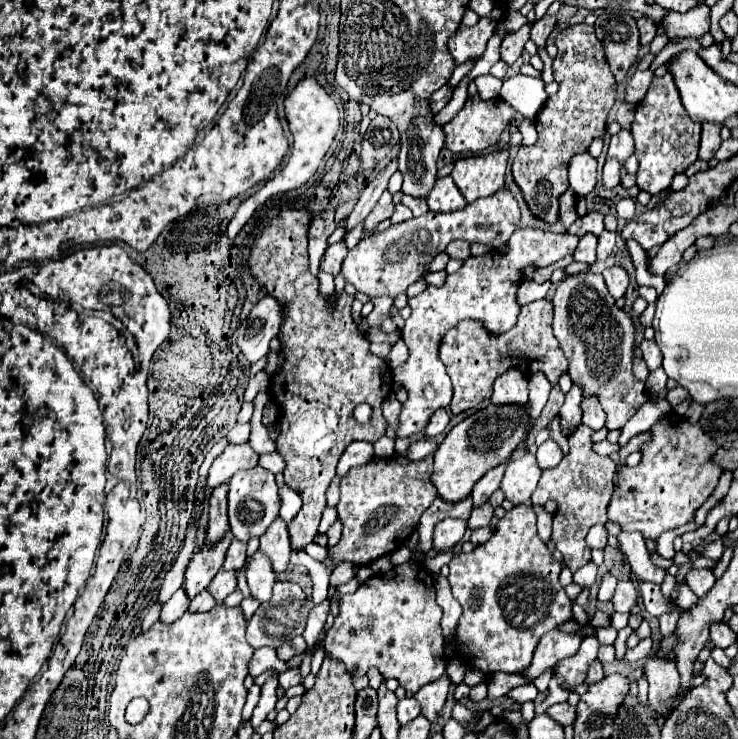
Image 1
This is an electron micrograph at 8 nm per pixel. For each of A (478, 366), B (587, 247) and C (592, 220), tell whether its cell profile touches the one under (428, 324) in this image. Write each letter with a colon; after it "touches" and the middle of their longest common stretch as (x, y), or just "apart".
A: touches (451, 330)
B: touches (576, 245)
C: touches (572, 233)

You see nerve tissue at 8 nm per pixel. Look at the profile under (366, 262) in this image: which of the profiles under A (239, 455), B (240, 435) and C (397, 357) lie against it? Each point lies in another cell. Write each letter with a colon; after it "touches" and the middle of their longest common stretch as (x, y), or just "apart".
A: apart
B: apart
C: apart

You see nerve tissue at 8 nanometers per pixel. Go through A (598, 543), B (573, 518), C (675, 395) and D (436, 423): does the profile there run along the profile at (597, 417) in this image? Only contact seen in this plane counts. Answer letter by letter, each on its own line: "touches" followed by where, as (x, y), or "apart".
A: apart
B: touches (588, 426)
C: apart
D: apart

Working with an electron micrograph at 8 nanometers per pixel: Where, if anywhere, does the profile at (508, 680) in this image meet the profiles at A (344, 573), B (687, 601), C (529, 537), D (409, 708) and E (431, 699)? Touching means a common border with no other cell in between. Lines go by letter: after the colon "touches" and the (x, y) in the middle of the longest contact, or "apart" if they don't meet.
A: apart
B: apart
C: touches (505, 672)
D: apart
E: apart

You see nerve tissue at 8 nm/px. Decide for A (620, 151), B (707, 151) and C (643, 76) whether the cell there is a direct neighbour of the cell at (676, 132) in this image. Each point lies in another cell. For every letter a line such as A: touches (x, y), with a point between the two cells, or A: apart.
A: touches (633, 142)
B: touches (700, 140)
C: touches (647, 91)

